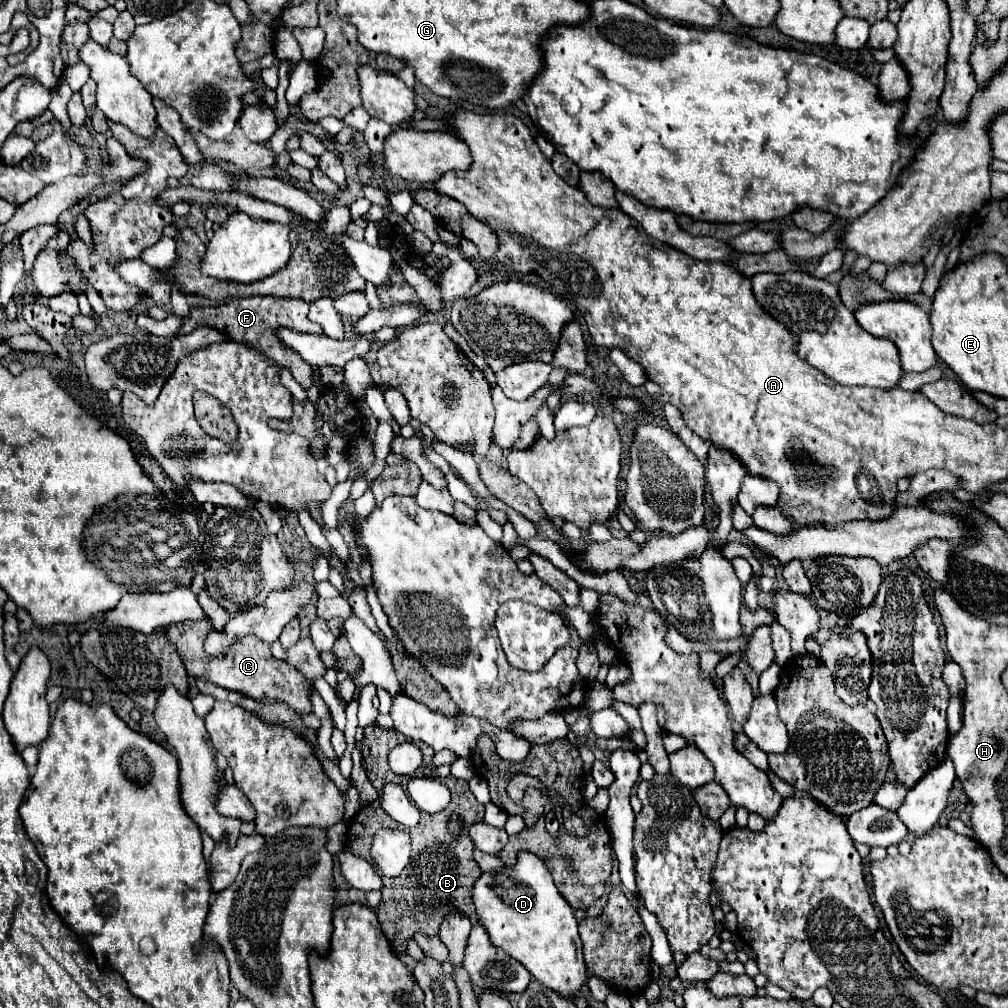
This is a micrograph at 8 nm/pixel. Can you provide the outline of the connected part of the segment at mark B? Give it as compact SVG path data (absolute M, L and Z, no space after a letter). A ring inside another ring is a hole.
M463 780L450 781L447 785L451 790L451 808L445 808L439 814L425 814L421 822L409 830L411 844L413 844L413 856L407 868L401 872L401 876L383 880L383 900L377 910L381 928L393 948L395 954L407 950L407 942L419 932L425 936L437 936L439 926L443 922L443 914L447 910L459 910L461 914L467 914L471 918L471 924L477 924L477 914L475 914L475 904L471 898L471 890L475 880L481 876L481 868L473 860L473 842L467 834L469 826L475 822L483 822L483 804L479 804L471 790L469 784ZM449 814L457 814L463 818L465 828L459 832L459 836L451 836L447 830L445 818Z

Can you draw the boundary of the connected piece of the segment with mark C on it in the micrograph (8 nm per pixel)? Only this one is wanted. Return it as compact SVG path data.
M197 620L197 622L183 622L175 626L167 626L167 638L177 646L177 652L187 668L189 678L205 678L217 686L223 686L233 692L241 692L253 700L281 700L297 714L311 714L311 702L307 702L307 678L293 666L289 666L283 660L277 660L269 652L269 644L247 636L245 640L237 642L235 648L223 656L223 658L211 658L203 650L203 638L207 632L211 632L213 626L209 620Z

